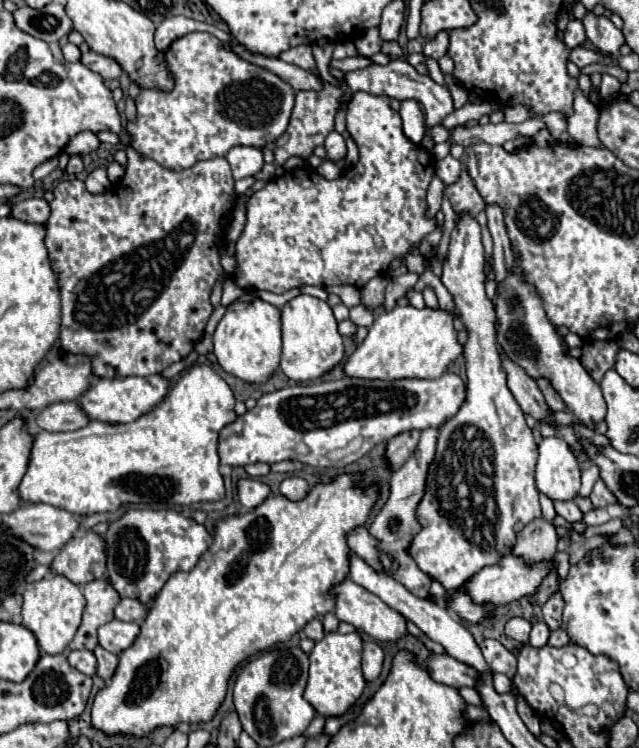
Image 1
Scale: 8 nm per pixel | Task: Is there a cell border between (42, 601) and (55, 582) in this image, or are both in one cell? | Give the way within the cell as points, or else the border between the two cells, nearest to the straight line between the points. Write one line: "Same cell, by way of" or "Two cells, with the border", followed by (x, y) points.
Same cell, by way of (48, 601)

